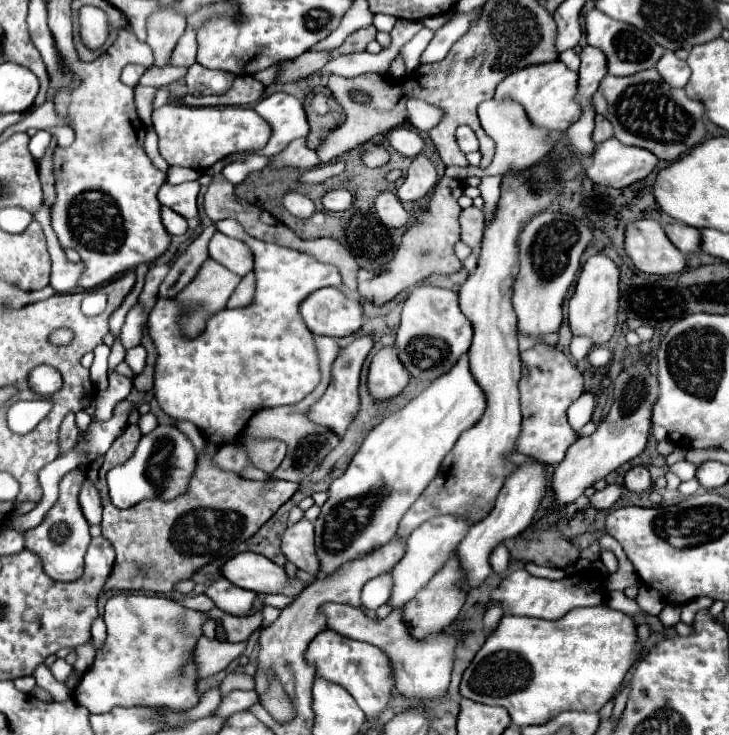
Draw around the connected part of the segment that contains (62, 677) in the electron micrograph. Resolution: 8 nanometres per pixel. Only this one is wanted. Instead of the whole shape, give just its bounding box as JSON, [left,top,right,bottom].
[50,659,73,682]

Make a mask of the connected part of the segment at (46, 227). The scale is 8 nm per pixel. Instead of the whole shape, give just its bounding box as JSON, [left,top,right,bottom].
[35,206,85,292]

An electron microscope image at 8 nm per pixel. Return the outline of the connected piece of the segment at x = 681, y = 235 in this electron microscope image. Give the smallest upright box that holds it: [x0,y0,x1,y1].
[663,220,699,254]

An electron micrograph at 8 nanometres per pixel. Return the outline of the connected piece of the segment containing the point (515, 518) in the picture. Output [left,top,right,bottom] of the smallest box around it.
[457,458,549,590]

